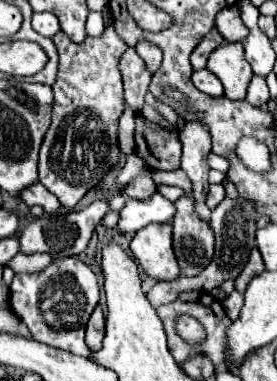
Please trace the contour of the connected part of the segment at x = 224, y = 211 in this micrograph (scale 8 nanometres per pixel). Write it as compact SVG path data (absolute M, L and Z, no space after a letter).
M226 196L226 198L212 210L212 218L210 218L210 224L212 224L212 230L214 230L214 236L216 236L214 260L204 268L204 272L200 272L200 274L194 276L194 278L178 276L178 278L172 280L172 282L156 282L154 288L146 294L146 296L148 296L148 302L150 302L152 306L160 306L160 304L166 304L166 302L176 300L178 294L180 294L184 288L196 290L196 292L210 292L210 290L218 288L224 280L234 280L234 278L238 276L238 272L242 272L242 268L246 266L246 260L248 260L248 256L250 256L250 250L252 250L254 244L256 244L256 238L254 238L256 220L258 220L258 214L256 214L254 202L244 200L242 196L238 196L236 200L232 200L232 198Z

